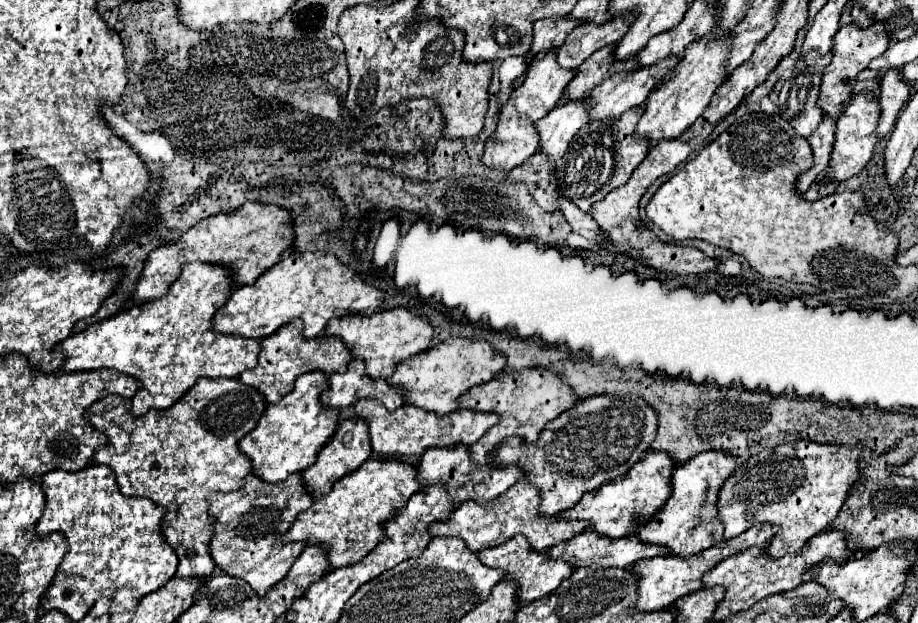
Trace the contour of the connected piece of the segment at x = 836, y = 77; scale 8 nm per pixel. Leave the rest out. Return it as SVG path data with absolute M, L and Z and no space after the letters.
M856 23L852 25L844 25L840 27L840 31L834 37L834 57L832 63L828 65L828 69L824 71L822 77L822 87L820 87L820 97L818 97L818 105L822 107L822 111L830 117L840 117L844 105L848 103L848 99L852 99L852 89L856 83L856 75L860 71L864 71L872 59L876 59L878 55L882 55L890 45L888 33L884 31L884 23L874 23L872 27L858 27Z

